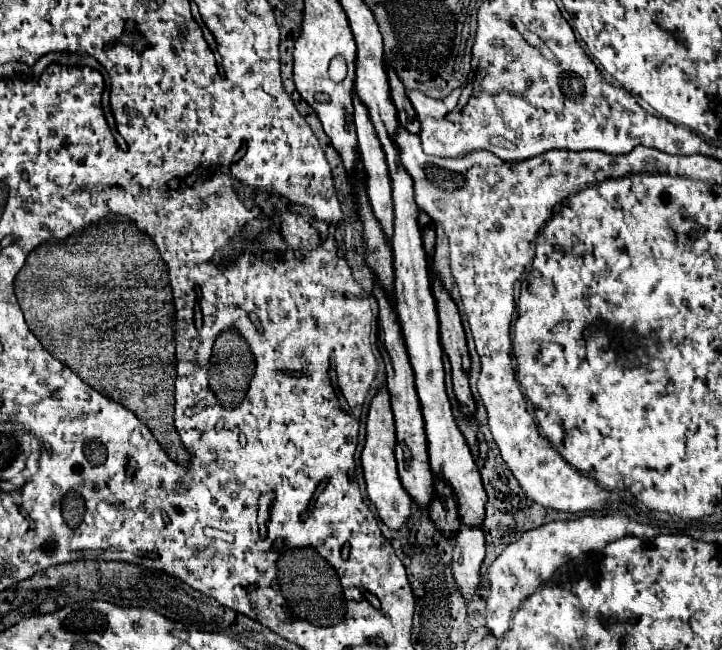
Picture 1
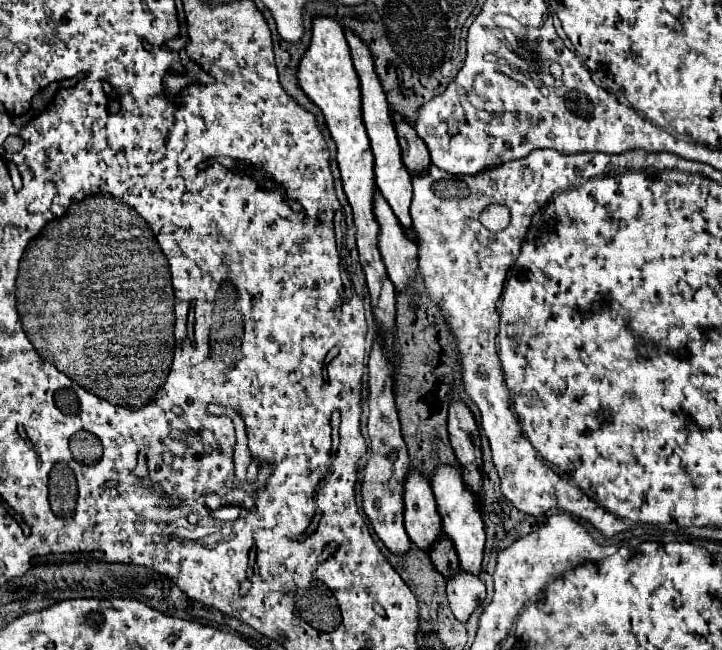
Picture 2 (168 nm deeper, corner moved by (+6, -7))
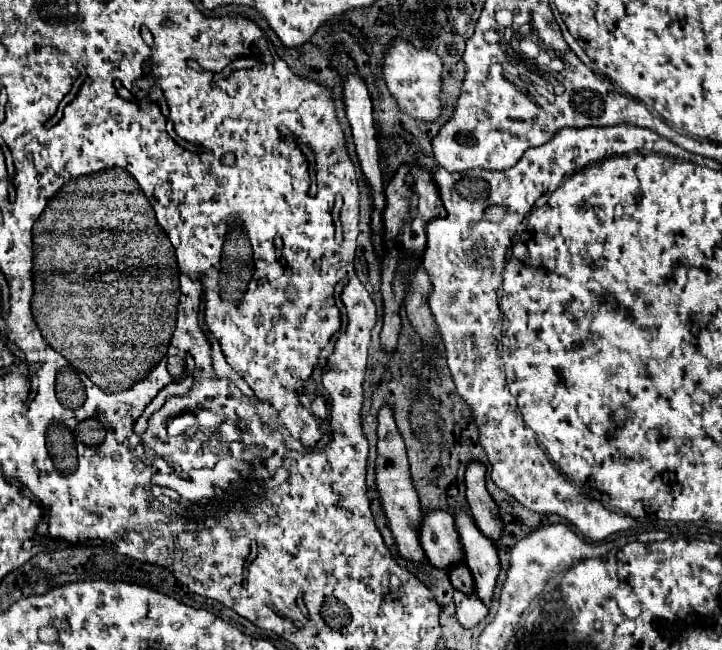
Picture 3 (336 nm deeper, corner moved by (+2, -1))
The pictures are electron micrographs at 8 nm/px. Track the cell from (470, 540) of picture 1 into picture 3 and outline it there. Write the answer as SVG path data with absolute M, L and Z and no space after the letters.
M456 590L454 604L456 604L456 618L462 628L470 630L488 616L488 608L484 606L484 602L478 596L466 596Z

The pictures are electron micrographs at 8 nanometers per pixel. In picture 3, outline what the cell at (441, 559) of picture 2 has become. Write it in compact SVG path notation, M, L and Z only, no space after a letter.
M464 562L452 566L448 570L448 576L450 576L450 582L456 590L460 590L464 594L474 594L474 580L472 580L472 574Z

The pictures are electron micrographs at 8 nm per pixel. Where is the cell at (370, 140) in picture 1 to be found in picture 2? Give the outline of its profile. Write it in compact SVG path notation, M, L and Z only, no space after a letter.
M378 190L374 196L374 216L380 226L378 250L382 254L386 272L396 286L396 292L400 292L410 280L414 280L418 268L418 246L404 236L404 230L400 222L396 222L388 202L384 202L384 196L378 194Z

